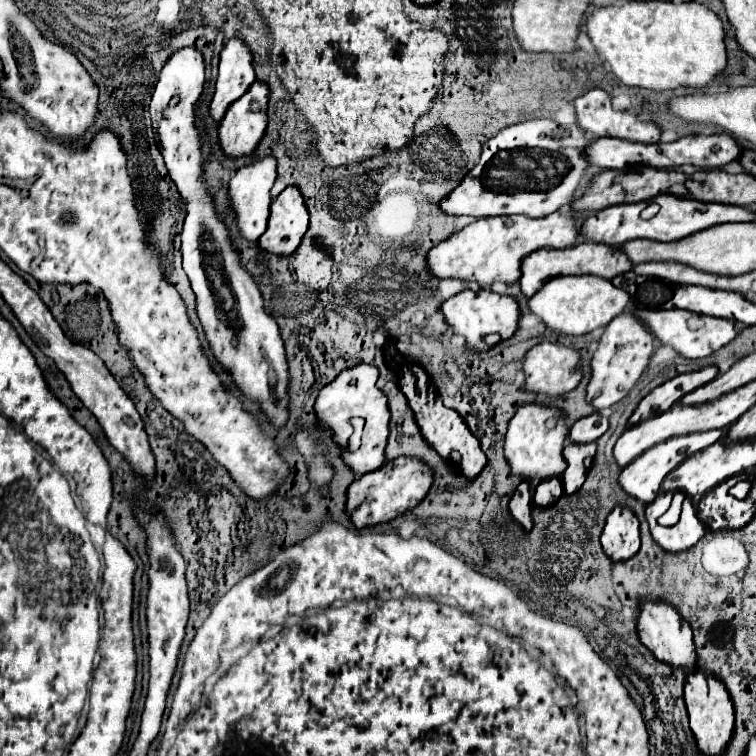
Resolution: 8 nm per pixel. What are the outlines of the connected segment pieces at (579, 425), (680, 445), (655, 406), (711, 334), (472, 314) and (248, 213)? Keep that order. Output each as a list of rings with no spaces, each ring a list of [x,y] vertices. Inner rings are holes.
[[[593,413],[593,415],[587,415],[587,417],[579,419],[571,427],[569,439],[573,443],[589,443],[589,441],[599,439],[607,431],[607,427],[609,427],[609,419],[603,417],[601,413]]]
[[[723,427],[723,429],[709,429],[709,431],[701,431],[701,433],[679,435],[679,437],[667,439],[667,441],[663,441],[663,443],[657,443],[655,447],[647,449],[647,453],[639,455],[637,459],[633,459],[633,461],[621,471],[619,483],[621,483],[621,487],[623,487],[629,495],[637,497],[637,499],[643,501],[643,503],[649,503],[649,501],[653,501],[653,499],[657,497],[657,493],[659,493],[659,489],[661,489],[661,483],[663,483],[663,479],[667,477],[669,471],[673,471],[681,461],[685,461],[685,459],[691,457],[693,453],[697,453],[697,451],[701,451],[701,449],[713,445],[715,441],[719,441],[725,433],[727,433],[727,427]]]
[[[705,367],[699,371],[691,371],[685,375],[677,375],[673,379],[669,379],[667,383],[659,385],[657,389],[653,389],[635,409],[635,413],[629,419],[629,425],[639,423],[643,419],[649,419],[653,415],[659,415],[663,411],[667,411],[671,405],[675,405],[683,395],[695,391],[697,387],[713,381],[719,375],[717,367]]]
[[[659,309],[659,311],[637,311],[637,315],[643,319],[643,323],[657,335],[657,339],[661,343],[667,343],[671,347],[675,347],[683,357],[687,359],[697,359],[697,357],[707,357],[713,351],[725,347],[727,343],[731,343],[739,333],[741,333],[741,325],[737,325],[735,321],[727,321],[721,317],[711,317],[711,315],[697,315],[691,313],[687,309]],[[695,317],[699,317],[703,321],[703,327],[697,325],[697,329],[691,325],[691,321],[695,321]]]
[[[465,289],[457,295],[453,295],[451,299],[447,299],[441,307],[443,315],[445,315],[445,321],[449,323],[449,327],[455,331],[455,333],[461,333],[467,337],[467,345],[475,347],[475,349],[481,349],[485,351],[487,345],[485,345],[485,337],[489,333],[499,333],[503,339],[511,339],[513,333],[517,331],[519,327],[519,301],[511,295],[499,295],[499,293],[493,293],[489,289],[479,289],[479,291],[471,291],[471,289]]]
[[[265,155],[255,159],[253,163],[241,167],[235,177],[231,179],[229,185],[229,195],[231,195],[231,203],[233,209],[237,213],[237,223],[239,223],[239,231],[245,239],[249,239],[251,243],[255,243],[263,231],[267,229],[267,219],[269,219],[269,205],[271,205],[271,187],[275,183],[277,171],[275,171],[275,157],[273,155]]]

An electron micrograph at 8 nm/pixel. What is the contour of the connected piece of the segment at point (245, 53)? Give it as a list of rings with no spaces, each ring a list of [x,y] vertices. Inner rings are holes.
[[[231,37],[221,51],[219,77],[211,101],[211,117],[215,121],[221,121],[229,105],[237,101],[245,93],[245,89],[251,87],[253,81],[255,81],[255,71],[253,71],[251,49],[241,37]]]

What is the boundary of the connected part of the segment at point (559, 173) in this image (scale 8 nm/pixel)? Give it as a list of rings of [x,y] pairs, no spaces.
[[[551,119],[509,125],[487,141],[475,169],[441,201],[441,209],[449,215],[473,217],[517,213],[527,217],[551,215],[575,199],[575,189],[589,167],[585,159],[585,147],[589,143],[577,125],[563,127]]]

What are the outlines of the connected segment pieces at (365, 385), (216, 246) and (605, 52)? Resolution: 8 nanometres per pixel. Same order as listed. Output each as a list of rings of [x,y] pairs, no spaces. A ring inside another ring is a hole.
[[[367,363],[355,365],[351,369],[343,369],[329,385],[325,385],[321,389],[317,403],[315,403],[318,426],[331,432],[333,440],[343,450],[343,461],[359,475],[363,475],[367,471],[375,471],[385,463],[385,445],[387,445],[387,437],[389,437],[391,413],[387,407],[387,397],[377,387],[377,377],[379,377],[377,367],[367,365]],[[353,417],[363,417],[367,421],[365,423],[365,435],[363,435],[363,443],[357,449],[357,453],[345,455],[345,446],[353,433],[350,422]]]
[[[195,47],[179,49],[163,65],[149,105],[157,147],[165,159],[169,177],[177,185],[187,207],[181,231],[183,271],[191,281],[191,289],[197,297],[197,313],[217,361],[233,375],[243,395],[259,401],[267,417],[277,427],[283,427],[287,421],[289,371],[279,325],[265,311],[263,295],[251,273],[241,265],[237,249],[229,239],[227,225],[215,209],[209,185],[203,181],[201,131],[195,125],[195,107],[203,93],[203,85],[203,53]]]
[[[631,1],[621,7],[595,7],[587,13],[587,33],[597,53],[609,63],[617,79],[629,87],[645,87],[653,91],[705,87],[727,67],[723,23],[711,9],[695,1],[681,5],[669,1]]]

